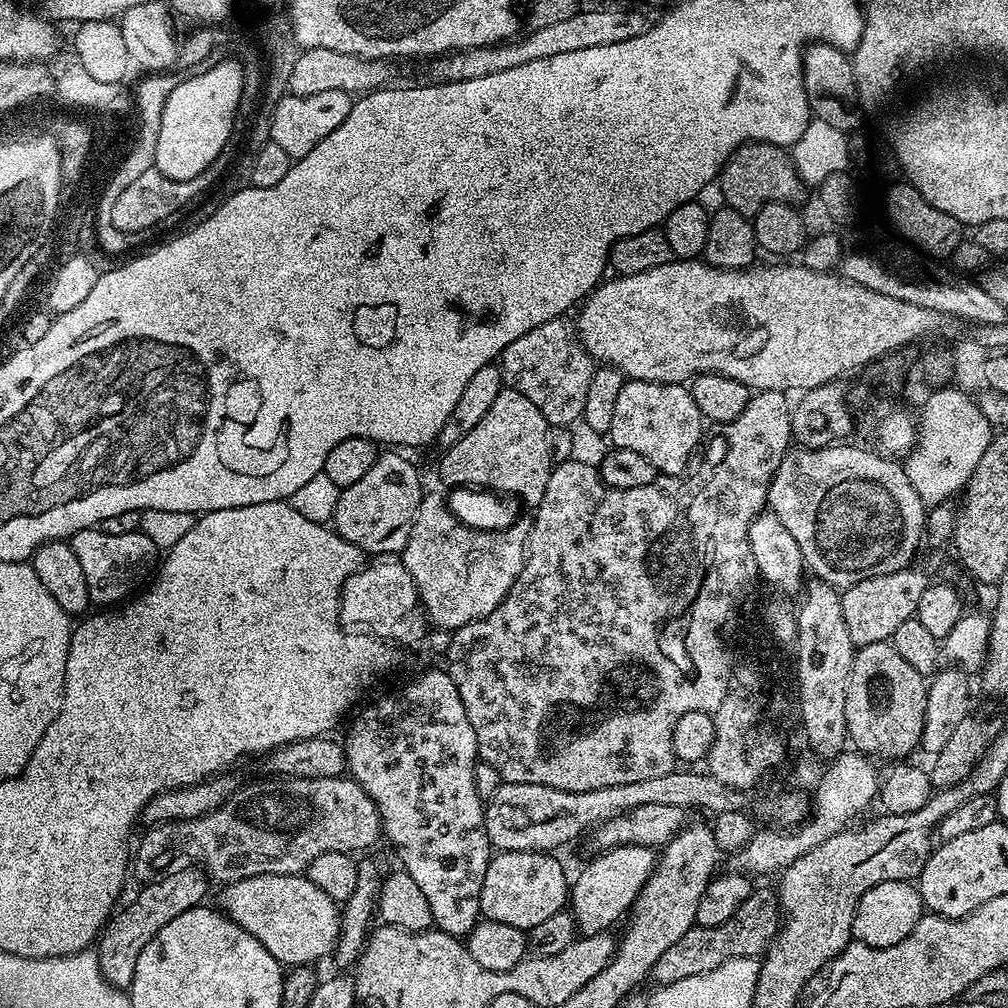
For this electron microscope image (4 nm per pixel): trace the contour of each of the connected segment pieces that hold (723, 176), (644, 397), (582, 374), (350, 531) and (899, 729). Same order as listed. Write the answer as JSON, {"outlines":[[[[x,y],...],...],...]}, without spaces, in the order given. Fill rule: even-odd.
{"outlines":[[[[744,144],[738,148],[734,155],[728,159],[719,177],[720,192],[725,196],[727,207],[733,208],[747,218],[755,217],[763,204],[783,204],[785,202],[797,202],[804,196],[806,185],[800,179],[798,170],[794,166],[791,155],[779,144]]],[[[628,380],[618,390],[618,399],[614,405],[614,422],[610,422],[610,430],[607,435],[612,439],[612,448],[622,450],[634,450],[634,454],[642,454],[642,458],[650,458],[654,462],[657,473],[665,476],[685,475],[688,463],[700,444],[700,435],[704,432],[706,421],[704,416],[694,406],[694,398],[691,391],[684,384],[655,384],[645,380]]],[[[567,319],[551,320],[542,322],[542,326],[534,326],[522,338],[514,338],[510,346],[500,353],[498,357],[498,367],[500,377],[504,380],[504,387],[518,390],[518,394],[526,394],[538,410],[546,418],[550,426],[572,426],[583,417],[586,406],[586,394],[590,391],[590,378],[595,374],[597,365],[594,363],[592,355],[584,349],[584,343],[571,323],[567,324]]],[[[388,450],[385,452],[388,452],[385,456],[384,453],[377,455],[374,466],[370,466],[370,470],[366,470],[366,474],[362,474],[362,478],[358,478],[358,482],[340,490],[338,506],[333,510],[331,519],[334,531],[339,536],[346,538],[346,542],[358,546],[365,554],[373,552],[373,557],[376,558],[383,557],[385,555],[383,552],[403,553],[405,546],[408,545],[410,530],[422,495],[420,476],[416,473],[415,466],[406,457],[399,456],[399,454],[404,455],[399,451]]],[[[891,642],[863,645],[852,657],[852,673],[846,690],[846,730],[851,747],[869,758],[885,756],[895,761],[897,758],[911,757],[908,755],[917,751],[924,729],[927,697],[928,684],[925,677],[914,670],[914,666],[910,666],[910,662],[906,662],[898,650],[894,650]]]]}

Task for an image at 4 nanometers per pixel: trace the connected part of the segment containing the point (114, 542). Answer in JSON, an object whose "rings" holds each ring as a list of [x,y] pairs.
{"rings":[[[100,526],[84,528],[71,536],[70,543],[74,554],[78,554],[78,562],[82,565],[84,575],[84,587],[91,599],[93,596],[96,600],[104,600],[107,596],[118,595],[119,592],[135,593],[141,586],[149,583],[158,564],[155,542],[139,530],[132,533],[108,534]]]}

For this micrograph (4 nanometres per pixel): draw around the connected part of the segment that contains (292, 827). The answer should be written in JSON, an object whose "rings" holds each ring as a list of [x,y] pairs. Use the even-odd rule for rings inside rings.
{"rings":[[[335,776],[334,778],[268,778],[257,784],[248,784],[245,788],[237,787],[229,796],[228,801],[215,808],[213,812],[202,814],[189,820],[171,820],[169,824],[153,824],[148,833],[140,840],[140,845],[134,848],[134,872],[141,876],[141,881],[153,879],[152,867],[159,856],[167,852],[184,851],[193,856],[199,867],[213,881],[227,882],[241,880],[253,872],[269,872],[270,874],[290,874],[298,876],[307,873],[310,862],[318,858],[318,854],[327,852],[347,852],[360,854],[363,848],[368,848],[376,839],[381,839],[382,825],[380,811],[376,803],[368,797],[366,790],[351,778]]]}

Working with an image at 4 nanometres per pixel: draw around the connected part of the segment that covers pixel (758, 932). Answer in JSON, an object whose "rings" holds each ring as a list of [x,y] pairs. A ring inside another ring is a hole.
{"rings":[[[757,887],[738,906],[738,911],[730,918],[730,922],[724,922],[722,926],[702,928],[693,926],[654,962],[651,983],[663,986],[670,982],[682,982],[682,978],[694,978],[694,974],[706,974],[710,970],[718,970],[722,962],[730,962],[734,958],[760,958],[772,945],[772,940],[780,930],[780,906],[775,891],[768,888]]]}

